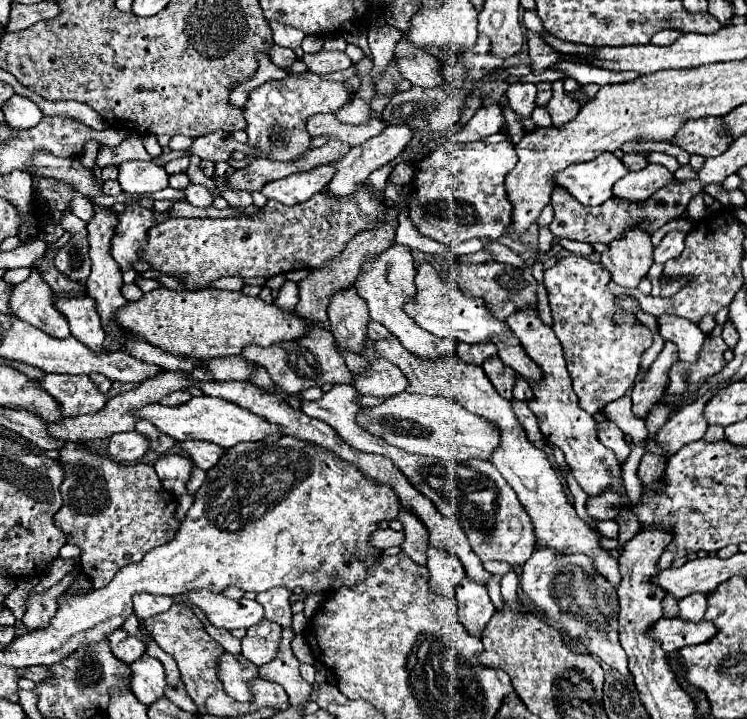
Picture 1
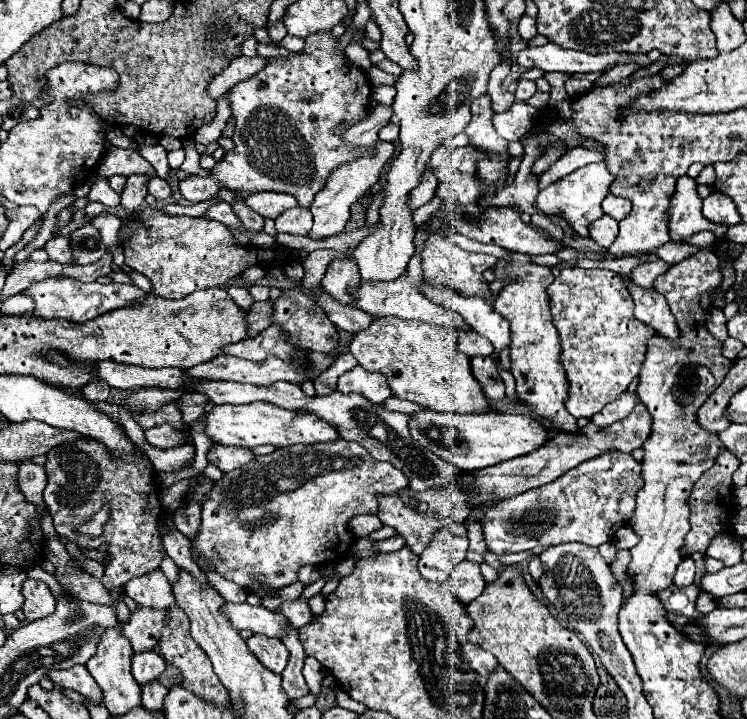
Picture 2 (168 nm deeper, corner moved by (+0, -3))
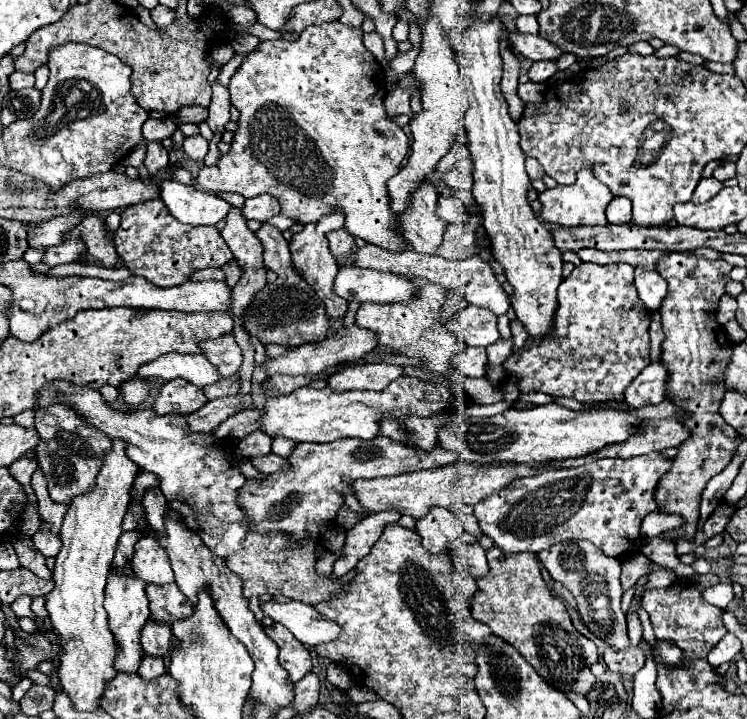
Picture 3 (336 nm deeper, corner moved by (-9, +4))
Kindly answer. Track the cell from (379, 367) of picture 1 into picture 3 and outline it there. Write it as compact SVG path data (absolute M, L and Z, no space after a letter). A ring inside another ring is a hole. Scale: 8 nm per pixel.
M356 365L334 373L328 379L328 385L336 391L384 391L402 373L404 369L400 365Z

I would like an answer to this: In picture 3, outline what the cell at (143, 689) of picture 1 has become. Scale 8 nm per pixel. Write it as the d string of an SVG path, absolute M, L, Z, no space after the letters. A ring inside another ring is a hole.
M148 621L144 625L142 637L140 637L144 655L166 657L168 655L168 649L170 649L170 637L172 637L172 631L170 631L170 627L166 623Z

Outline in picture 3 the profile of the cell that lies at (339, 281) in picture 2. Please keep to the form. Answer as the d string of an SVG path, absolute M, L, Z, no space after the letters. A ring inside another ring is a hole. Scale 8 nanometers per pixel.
M338 229L338 231L328 233L328 241L330 241L330 251L340 267L354 265L354 259L350 255L356 253L358 247L354 243L354 237L346 229Z

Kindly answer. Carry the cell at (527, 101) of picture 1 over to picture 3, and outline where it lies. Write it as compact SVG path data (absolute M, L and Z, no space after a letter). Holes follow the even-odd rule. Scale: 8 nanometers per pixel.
M538 61L538 63L532 63L532 67L530 67L530 71L528 71L528 77L530 77L530 81L534 81L534 83L544 83L544 81L548 81L556 71L558 71L558 69L556 69L554 61Z

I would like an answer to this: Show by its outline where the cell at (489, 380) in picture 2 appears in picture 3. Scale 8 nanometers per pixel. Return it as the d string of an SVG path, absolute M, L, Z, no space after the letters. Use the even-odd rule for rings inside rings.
M468 347L464 349L464 353L458 353L456 357L452 357L452 363L468 377L478 377L478 379L486 377L486 363L488 363L486 349Z

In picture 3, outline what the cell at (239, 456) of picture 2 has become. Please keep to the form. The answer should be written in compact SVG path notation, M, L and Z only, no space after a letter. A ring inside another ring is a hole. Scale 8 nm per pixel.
M266 453L266 455L256 455L252 457L252 465L260 471L260 473L274 473L278 469L286 469L288 463L284 463L282 457L274 455L274 453Z

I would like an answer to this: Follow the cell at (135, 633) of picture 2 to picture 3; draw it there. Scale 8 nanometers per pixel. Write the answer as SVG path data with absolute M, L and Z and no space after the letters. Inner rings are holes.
M146 585L146 595L150 599L150 619L174 625L180 619L192 617L192 603L172 585Z

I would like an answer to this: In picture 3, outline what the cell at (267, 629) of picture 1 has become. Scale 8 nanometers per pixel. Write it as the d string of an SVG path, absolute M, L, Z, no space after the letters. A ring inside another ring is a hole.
M274 623L264 631L280 647L280 665L288 671L290 681L292 683L300 681L312 669L310 653L306 651L306 647L300 645L300 641L296 641L292 633L284 629L280 623Z

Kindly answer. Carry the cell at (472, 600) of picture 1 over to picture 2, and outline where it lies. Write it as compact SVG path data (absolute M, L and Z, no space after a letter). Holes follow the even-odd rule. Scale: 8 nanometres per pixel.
M463 560L459 562L453 572L451 578L447 578L447 584L451 588L451 592L463 602L469 604L471 600L475 600L477 596L481 596L483 588L485 588L485 578L481 576L479 564Z

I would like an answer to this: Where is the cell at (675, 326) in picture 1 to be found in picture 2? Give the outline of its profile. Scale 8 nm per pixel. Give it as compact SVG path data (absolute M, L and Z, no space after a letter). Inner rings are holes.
M625 274L623 278L629 282L627 288L635 302L635 316L641 322L645 322L647 326L651 326L655 332L659 332L661 336L677 340L679 326L677 326L673 314L669 312L669 304L665 300L665 296L661 296L653 288L637 286L629 274Z

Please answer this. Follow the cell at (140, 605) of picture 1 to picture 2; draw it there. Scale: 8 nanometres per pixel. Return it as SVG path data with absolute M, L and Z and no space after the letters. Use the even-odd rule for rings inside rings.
M161 568L137 576L125 584L125 594L131 596L139 606L147 608L171 608L175 606L175 596L171 592L171 584Z

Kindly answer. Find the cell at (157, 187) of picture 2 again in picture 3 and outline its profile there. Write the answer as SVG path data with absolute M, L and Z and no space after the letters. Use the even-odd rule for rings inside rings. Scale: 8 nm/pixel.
M162 181L160 199L180 223L190 225L216 225L232 209L224 199L176 181Z

